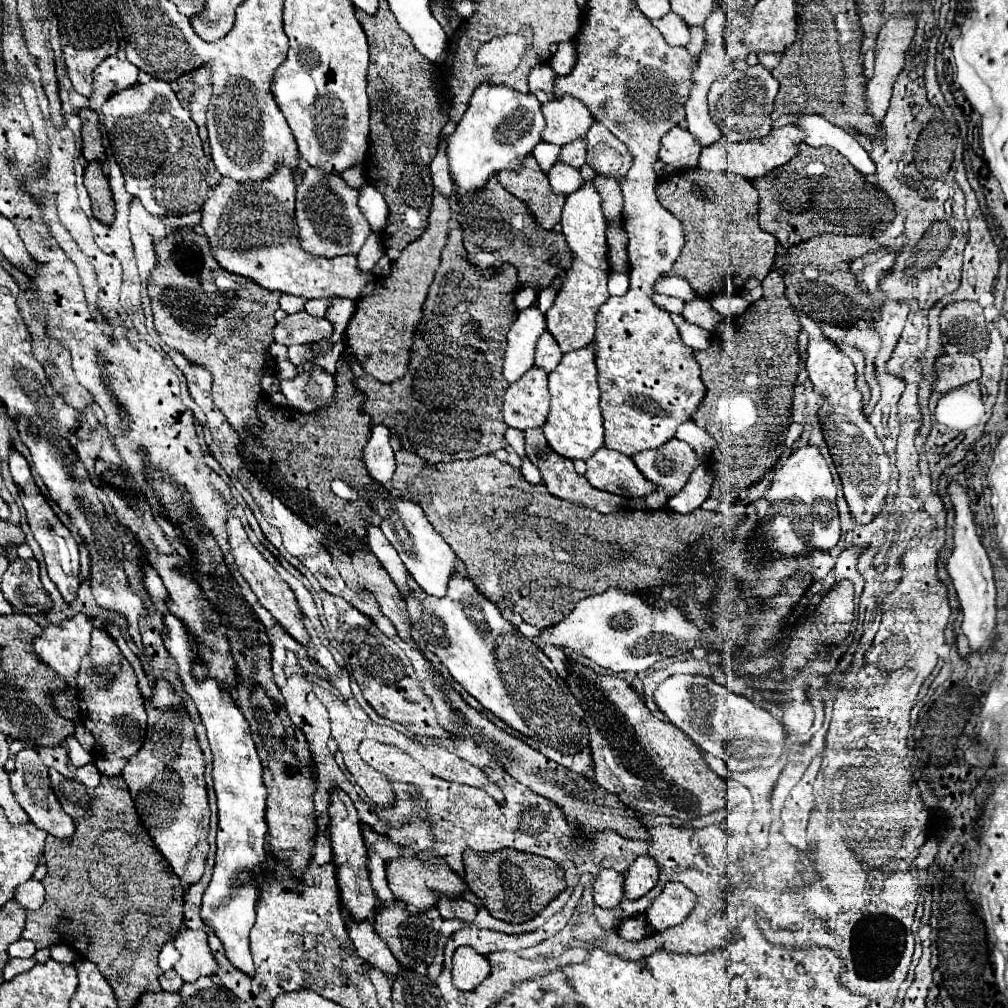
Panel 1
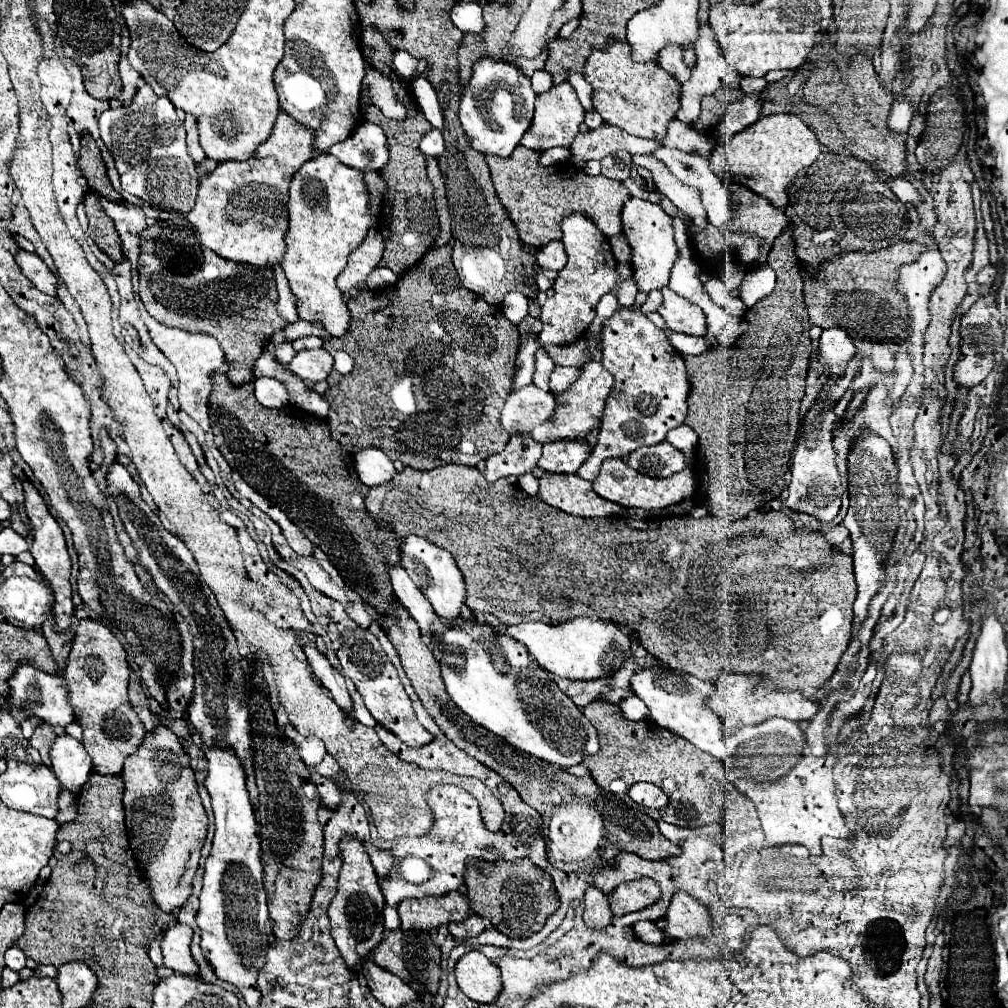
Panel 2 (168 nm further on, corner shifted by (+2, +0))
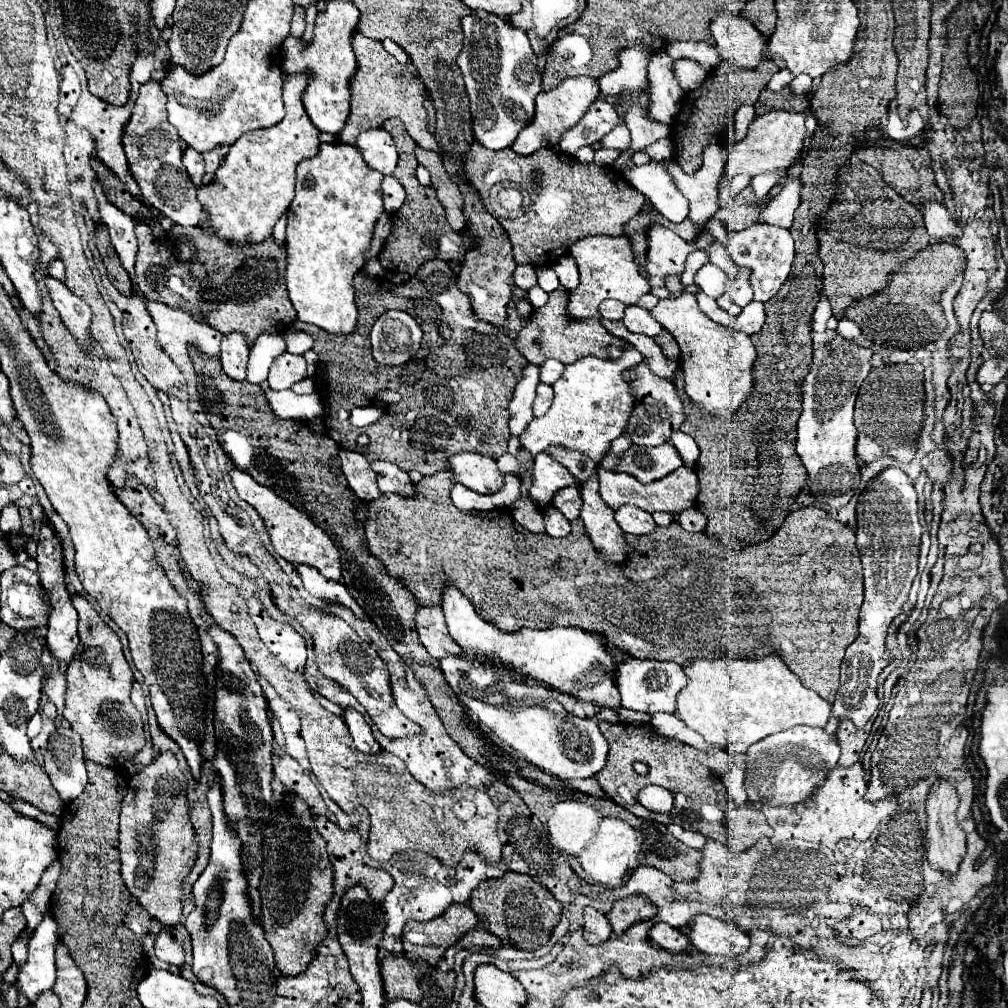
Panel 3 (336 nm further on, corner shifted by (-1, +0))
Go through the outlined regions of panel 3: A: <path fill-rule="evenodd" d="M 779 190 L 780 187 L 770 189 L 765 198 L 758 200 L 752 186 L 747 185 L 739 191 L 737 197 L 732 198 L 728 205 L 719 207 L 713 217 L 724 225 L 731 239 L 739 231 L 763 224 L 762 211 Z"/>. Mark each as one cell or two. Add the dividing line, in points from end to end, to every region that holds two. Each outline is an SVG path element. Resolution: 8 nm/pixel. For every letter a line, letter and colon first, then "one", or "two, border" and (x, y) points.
A: one

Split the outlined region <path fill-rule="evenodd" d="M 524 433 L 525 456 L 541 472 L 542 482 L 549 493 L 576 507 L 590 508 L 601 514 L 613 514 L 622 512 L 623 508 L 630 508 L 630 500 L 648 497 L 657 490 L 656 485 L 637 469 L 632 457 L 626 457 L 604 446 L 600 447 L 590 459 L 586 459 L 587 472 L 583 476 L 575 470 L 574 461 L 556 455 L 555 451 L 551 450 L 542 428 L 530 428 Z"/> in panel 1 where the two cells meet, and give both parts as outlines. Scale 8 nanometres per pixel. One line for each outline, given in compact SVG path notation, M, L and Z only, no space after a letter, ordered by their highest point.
M530 428L525 430L524 433L525 456L541 472L542 482L546 485L551 495L563 499L563 501L568 501L576 507L590 508L601 514L613 514L622 512L623 508L630 508L630 499L609 492L603 492L591 486L585 476L577 473L574 461L563 458L561 455L556 455L555 451L551 450L550 445L547 445L542 428Z
M600 447L585 463L585 478L603 492L632 500L648 497L657 490L656 485L637 469L632 457L613 449Z

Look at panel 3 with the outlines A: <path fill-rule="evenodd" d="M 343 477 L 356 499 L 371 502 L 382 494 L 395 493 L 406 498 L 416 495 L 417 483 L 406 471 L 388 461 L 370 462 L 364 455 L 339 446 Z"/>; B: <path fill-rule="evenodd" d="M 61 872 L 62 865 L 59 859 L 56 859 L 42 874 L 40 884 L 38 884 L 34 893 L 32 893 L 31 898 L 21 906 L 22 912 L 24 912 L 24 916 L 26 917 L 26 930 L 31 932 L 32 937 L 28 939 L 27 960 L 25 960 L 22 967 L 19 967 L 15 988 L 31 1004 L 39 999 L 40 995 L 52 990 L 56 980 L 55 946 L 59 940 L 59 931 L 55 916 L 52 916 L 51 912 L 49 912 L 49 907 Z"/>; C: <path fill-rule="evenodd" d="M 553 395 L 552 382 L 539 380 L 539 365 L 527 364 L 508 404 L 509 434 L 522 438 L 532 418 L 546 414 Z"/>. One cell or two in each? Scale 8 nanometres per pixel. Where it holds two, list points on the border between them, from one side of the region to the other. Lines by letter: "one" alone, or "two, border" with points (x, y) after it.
A: two, border (372, 462), (376, 484), (382, 493)
B: two, border (48, 912), (43, 915), (41, 921), (33, 929), (33, 932)
C: two, border (542, 381), (535, 389), (532, 404), (532, 414), (534, 417)

